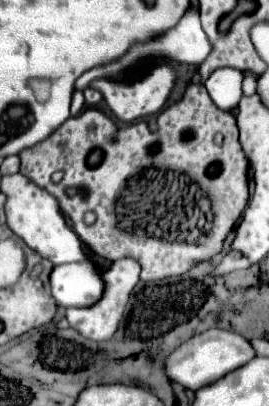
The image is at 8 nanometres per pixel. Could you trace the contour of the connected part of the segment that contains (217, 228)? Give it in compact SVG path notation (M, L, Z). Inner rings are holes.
M189 84L185 96L179 102L167 106L157 116L155 134L149 130L147 122L135 122L131 126L117 128L113 120L101 110L85 108L79 116L65 120L49 138L45 138L43 142L31 148L25 148L19 154L19 158L21 158L21 174L29 176L37 186L47 190L57 198L57 202L61 202L63 214L71 220L73 230L83 240L83 244L91 252L111 262L125 256L135 258L143 268L141 280L163 280L169 276L179 276L189 272L193 266L211 260L215 254L223 250L223 242L227 234L235 228L249 202L249 178L247 178L249 160L239 144L239 130L235 124L235 116L233 112L217 108L209 98L207 90L197 84ZM83 162L91 162L95 172L83 172ZM53 172L63 172L61 182L55 184L51 180ZM213 212L215 212L215 220L211 220L213 224L211 234L209 236L191 234L191 228L205 226L209 220L205 216L213 216Z

